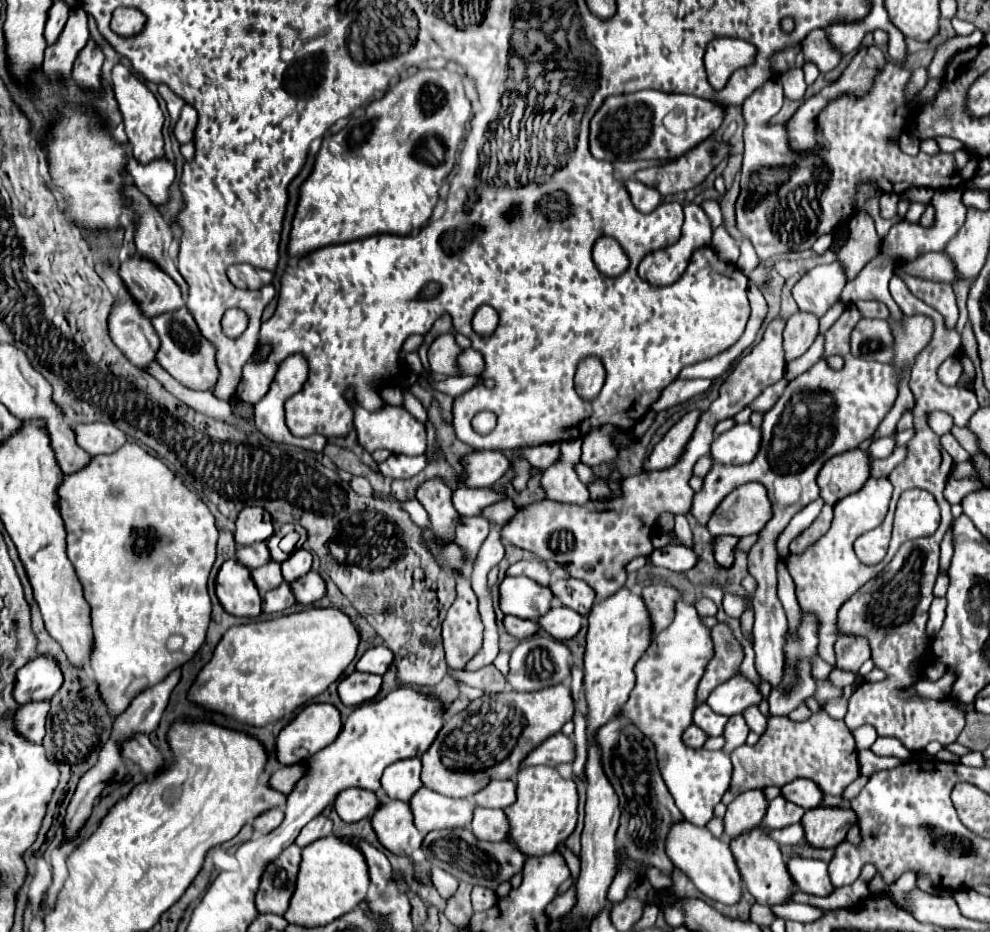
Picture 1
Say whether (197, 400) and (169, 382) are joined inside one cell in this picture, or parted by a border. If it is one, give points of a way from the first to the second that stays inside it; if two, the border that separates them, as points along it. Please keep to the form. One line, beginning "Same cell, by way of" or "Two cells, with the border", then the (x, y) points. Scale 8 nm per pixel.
Same cell, by way of (183, 395)

